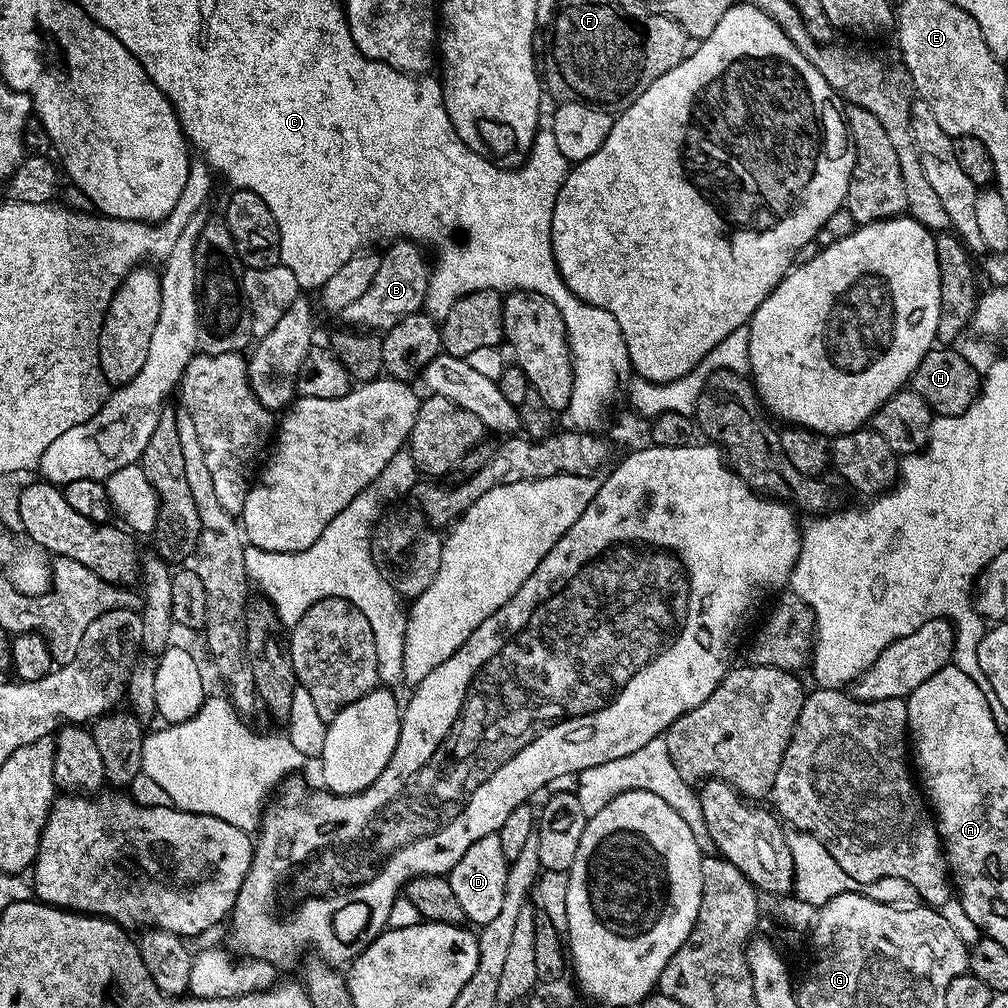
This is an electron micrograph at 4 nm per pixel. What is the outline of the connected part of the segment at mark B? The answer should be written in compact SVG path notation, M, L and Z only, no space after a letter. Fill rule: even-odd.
M402 239L389 243L383 249L374 282L370 282L367 290L351 306L346 306L346 310L338 314L339 319L345 320L349 329L375 330L383 334L398 322L402 322L402 318L421 311L428 293L430 264L429 261L424 261L420 252L423 252L421 245L411 240Z

